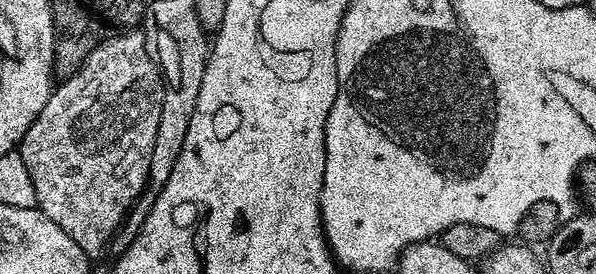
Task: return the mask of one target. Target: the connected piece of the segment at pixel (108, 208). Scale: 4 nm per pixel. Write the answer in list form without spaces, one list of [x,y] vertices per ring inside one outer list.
[[[125,30],[120,34],[113,35],[117,36],[111,37],[110,40],[109,37],[102,39],[97,49],[87,57],[85,63],[82,64],[75,75],[62,79],[54,87],[53,92],[49,95],[47,106],[43,106],[39,118],[35,118],[35,122],[29,127],[27,134],[19,145],[19,151],[27,168],[27,174],[31,176],[31,182],[35,186],[37,208],[44,216],[51,218],[51,222],[55,222],[55,226],[62,228],[84,250],[85,255],[90,258],[96,257],[96,252],[106,251],[114,232],[121,227],[125,216],[129,213],[129,209],[133,207],[138,196],[147,188],[151,156],[155,147],[155,134],[159,125],[159,110],[163,106],[163,94],[165,93],[165,85],[161,83],[161,71],[157,69],[157,63],[151,58],[151,54],[147,54],[144,31]]]

